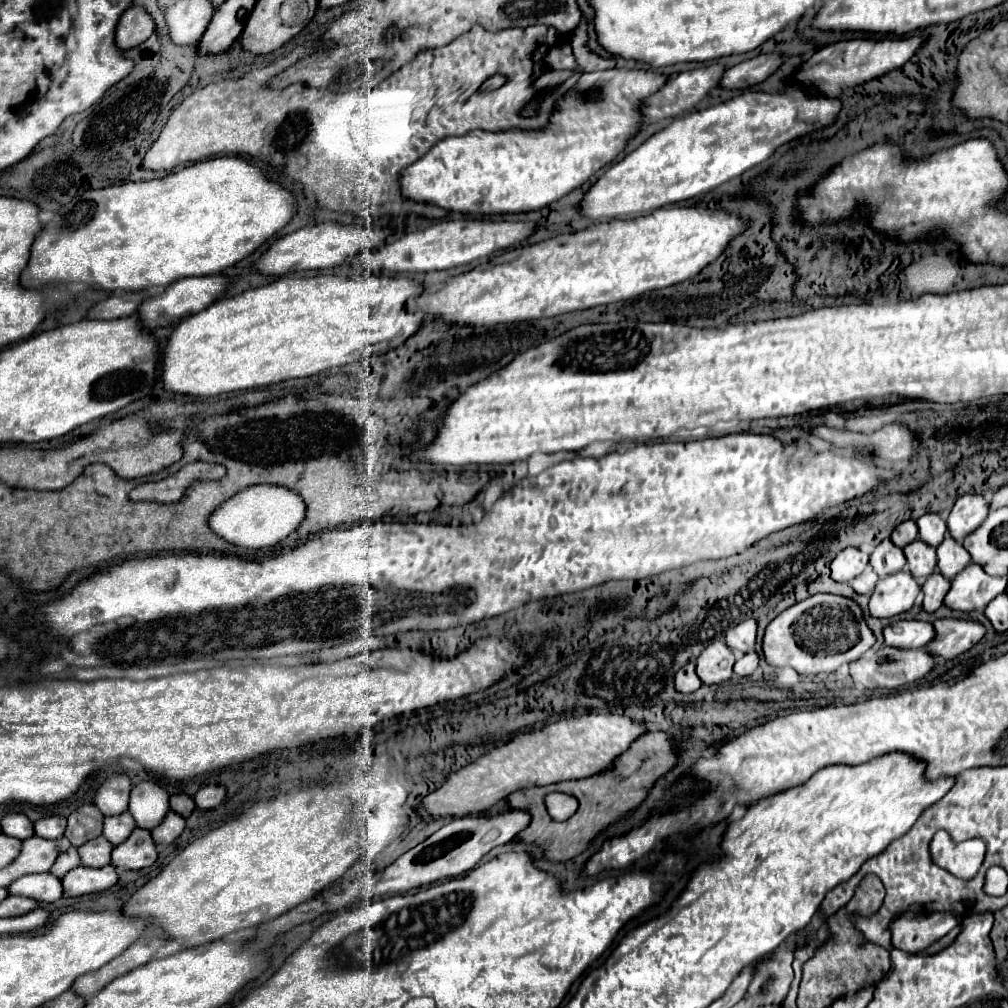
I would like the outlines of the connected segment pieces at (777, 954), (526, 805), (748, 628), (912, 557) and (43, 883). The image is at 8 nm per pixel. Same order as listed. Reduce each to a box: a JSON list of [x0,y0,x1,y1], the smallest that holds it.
[[746,939,794,1005],[508,731,680,861],[726,619,758,653],[904,539,938,579],[10,873,62,903]]

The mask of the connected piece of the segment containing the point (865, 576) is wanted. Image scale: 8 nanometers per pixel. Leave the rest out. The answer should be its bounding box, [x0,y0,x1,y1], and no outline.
[852,567,878,595]

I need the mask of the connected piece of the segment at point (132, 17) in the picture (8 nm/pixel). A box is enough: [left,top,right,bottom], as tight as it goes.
[116,5,156,51]

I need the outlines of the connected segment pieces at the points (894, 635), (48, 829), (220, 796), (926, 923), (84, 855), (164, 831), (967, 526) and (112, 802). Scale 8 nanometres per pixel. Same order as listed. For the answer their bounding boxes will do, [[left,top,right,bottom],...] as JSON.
[[884,619,936,649],[34,815,66,839],[194,783,226,809],[890,912,959,953],[78,835,112,867],[152,811,186,843],[948,495,988,541],[94,773,132,815]]

